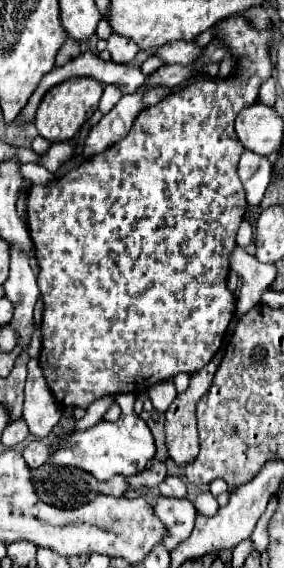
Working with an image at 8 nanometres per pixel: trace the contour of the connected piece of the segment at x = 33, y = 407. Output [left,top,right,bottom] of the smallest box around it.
[23,360,61,438]

